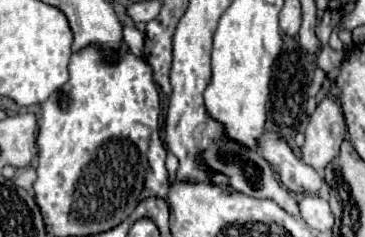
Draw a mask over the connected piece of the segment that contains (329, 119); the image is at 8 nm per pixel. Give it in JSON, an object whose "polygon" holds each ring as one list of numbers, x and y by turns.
{"polygon":[[323,98,305,130,305,144,301,150,303,162,315,170,323,170,339,154,345,134,347,126,339,102,333,98]]}

